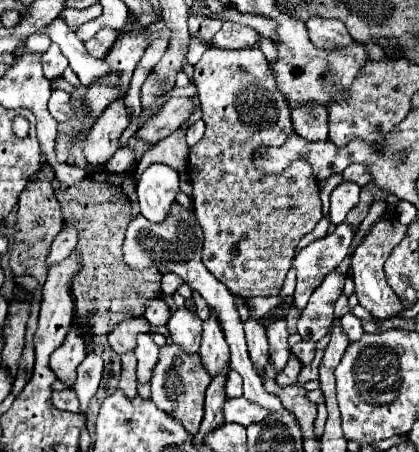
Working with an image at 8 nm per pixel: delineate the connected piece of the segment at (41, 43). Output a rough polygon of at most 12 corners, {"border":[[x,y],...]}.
{"border":[[36,32],[26,40],[26,46],[36,52],[48,50],[48,34]]}

